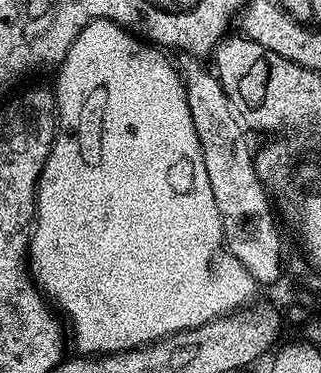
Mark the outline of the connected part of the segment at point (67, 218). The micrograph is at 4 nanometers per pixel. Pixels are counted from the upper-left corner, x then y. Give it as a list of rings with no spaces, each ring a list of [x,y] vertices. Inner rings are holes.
[[[95,18],[93,22],[84,25],[70,52],[58,67],[60,83],[54,86],[58,133],[40,173],[40,183],[36,186],[36,220],[28,243],[28,265],[32,280],[40,287],[41,294],[63,315],[66,322],[68,317],[72,334],[76,337],[76,346],[80,349],[77,351],[84,356],[123,354],[159,342],[161,338],[169,338],[179,330],[198,328],[247,307],[244,305],[251,300],[252,293],[258,290],[257,282],[246,273],[241,273],[240,278],[226,286],[208,282],[208,258],[215,256],[216,242],[218,246],[224,240],[222,216],[218,214],[214,188],[210,188],[210,176],[206,176],[206,164],[202,164],[202,148],[198,144],[198,132],[194,132],[190,104],[186,104],[184,81],[180,78],[179,69],[167,56],[155,45],[141,40],[109,18]]]

